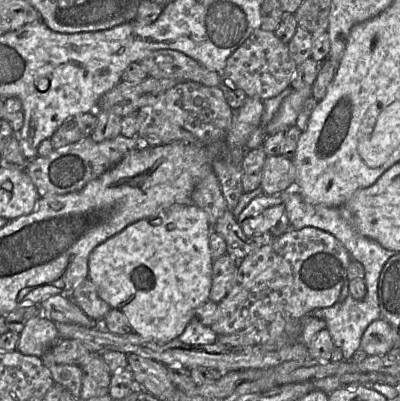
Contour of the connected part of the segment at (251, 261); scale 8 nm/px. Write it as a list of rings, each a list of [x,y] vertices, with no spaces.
[[[314,227],[289,229],[241,261],[236,281],[218,304],[218,318],[210,327],[217,335],[251,332],[265,329],[276,317],[301,319],[315,309],[330,307],[339,301],[343,286],[348,284],[347,268],[351,260],[347,249],[333,235]]]

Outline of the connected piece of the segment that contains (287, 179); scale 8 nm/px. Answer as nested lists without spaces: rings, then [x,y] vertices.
[[[268,156],[263,168],[263,195],[272,196],[286,190],[296,180],[296,168],[291,157]]]

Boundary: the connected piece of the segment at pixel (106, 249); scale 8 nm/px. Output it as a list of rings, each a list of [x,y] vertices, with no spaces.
[[[171,205],[165,207],[163,211],[160,211],[157,215],[137,221],[97,246],[89,256],[88,278],[95,284],[99,296],[112,309],[118,309],[123,312],[136,334],[158,343],[170,342],[177,339],[184,332],[193,317],[194,310],[209,301],[214,264],[210,250],[211,231],[213,230],[210,227],[208,214],[202,208],[196,205]]]

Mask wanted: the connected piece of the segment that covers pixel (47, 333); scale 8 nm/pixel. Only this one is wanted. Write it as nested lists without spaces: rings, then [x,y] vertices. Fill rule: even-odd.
[[[42,316],[29,320],[19,333],[17,350],[24,355],[41,357],[59,341],[59,333],[52,320]]]

